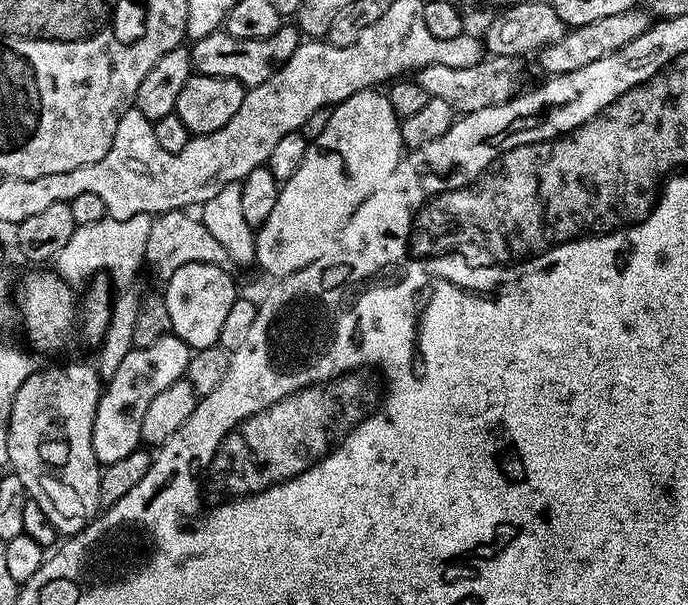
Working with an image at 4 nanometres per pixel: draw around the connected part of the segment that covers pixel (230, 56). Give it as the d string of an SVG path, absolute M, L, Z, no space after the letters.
M281 23L278 34L270 34L270 38L234 38L223 30L210 34L201 40L191 41L193 69L201 76L214 78L234 78L245 89L266 82L281 66L298 50L302 42L302 33L295 23Z

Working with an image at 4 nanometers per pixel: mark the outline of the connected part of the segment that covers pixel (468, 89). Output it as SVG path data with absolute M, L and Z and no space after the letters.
M488 56L474 66L426 66L415 73L414 78L428 96L443 98L450 102L457 114L467 114L512 99L517 91L516 76L523 74L524 64L525 61L518 56Z

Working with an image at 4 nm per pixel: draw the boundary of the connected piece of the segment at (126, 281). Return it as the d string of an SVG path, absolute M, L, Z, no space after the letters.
M138 214L129 220L105 218L91 226L76 226L74 234L70 234L70 242L66 242L56 255L55 271L73 286L83 285L103 274L117 289L129 287L135 281L132 279L139 274L140 267L145 267L152 222L151 215Z

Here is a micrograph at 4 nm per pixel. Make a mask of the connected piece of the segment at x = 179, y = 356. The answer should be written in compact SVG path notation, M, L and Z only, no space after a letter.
M171 334L158 338L151 346L133 348L126 358L122 358L114 378L106 381L106 387L100 393L98 410L94 418L92 441L96 461L102 466L119 462L126 454L137 451L142 441L142 417L145 416L150 402L157 394L162 394L166 386L185 379L193 349L182 338Z

